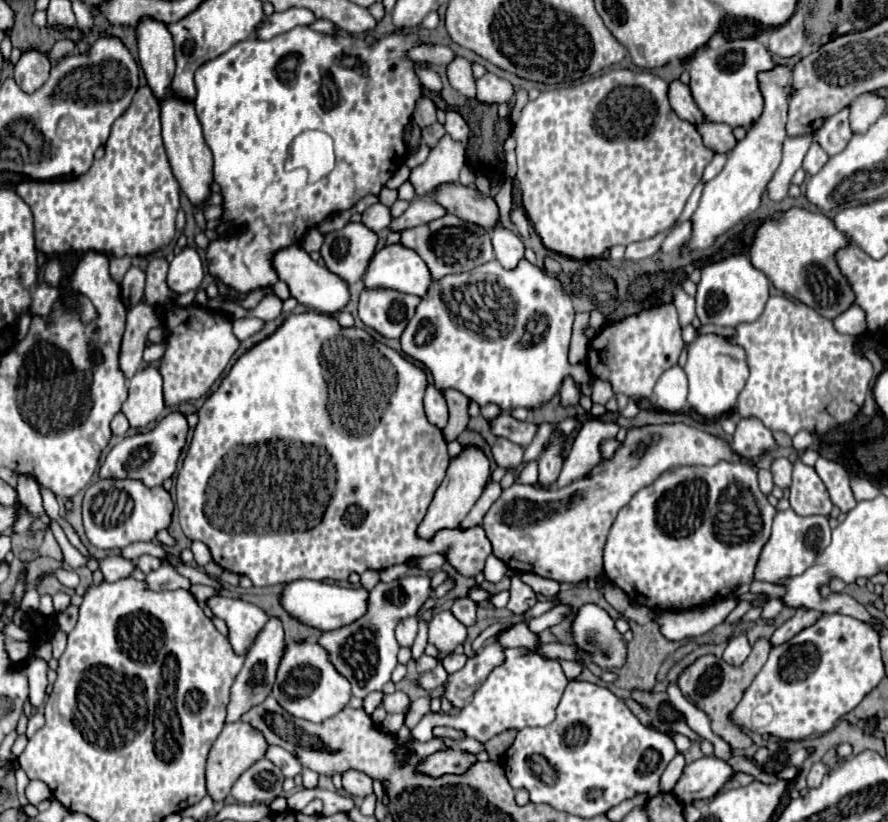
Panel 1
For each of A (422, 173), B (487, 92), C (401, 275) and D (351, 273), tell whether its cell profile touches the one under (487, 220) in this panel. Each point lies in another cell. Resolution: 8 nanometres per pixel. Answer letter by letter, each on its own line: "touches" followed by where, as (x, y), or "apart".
A: touches (443, 185)
B: apart
C: apart
D: apart

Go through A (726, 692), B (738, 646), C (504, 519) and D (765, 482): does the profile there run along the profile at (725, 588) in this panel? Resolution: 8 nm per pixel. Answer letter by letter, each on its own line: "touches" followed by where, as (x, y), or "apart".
A: apart
B: apart
C: touches (650, 483)
D: touches (758, 485)

